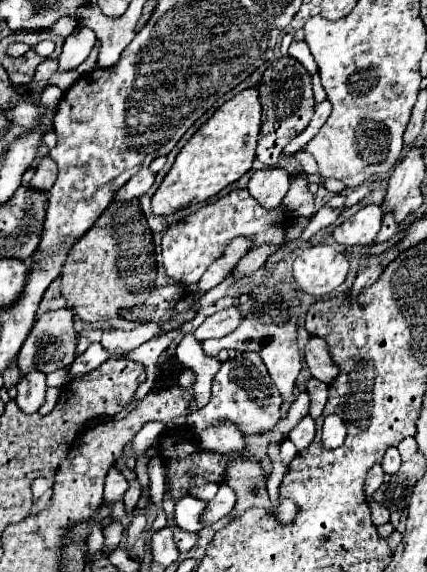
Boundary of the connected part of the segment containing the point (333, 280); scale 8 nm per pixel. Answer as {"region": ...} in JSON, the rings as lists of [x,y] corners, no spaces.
{"region":[[[330,245],[304,249],[294,259],[294,281],[312,297],[328,297],[340,289],[348,275],[348,259]]]}

